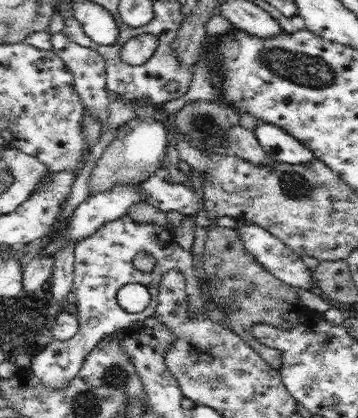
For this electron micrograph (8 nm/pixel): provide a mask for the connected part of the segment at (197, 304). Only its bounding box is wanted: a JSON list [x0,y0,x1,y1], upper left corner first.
[30,214,204,390]

